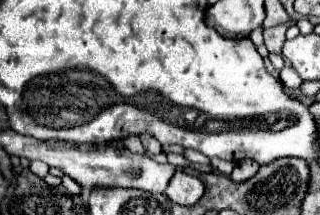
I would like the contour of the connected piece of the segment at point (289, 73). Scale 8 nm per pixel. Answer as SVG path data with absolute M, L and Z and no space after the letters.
M284 65L284 69L280 71L280 79L282 79L282 83L286 85L286 87L290 87L290 89L298 89L304 81L302 81L302 77L296 73L296 69L292 67L292 65Z

